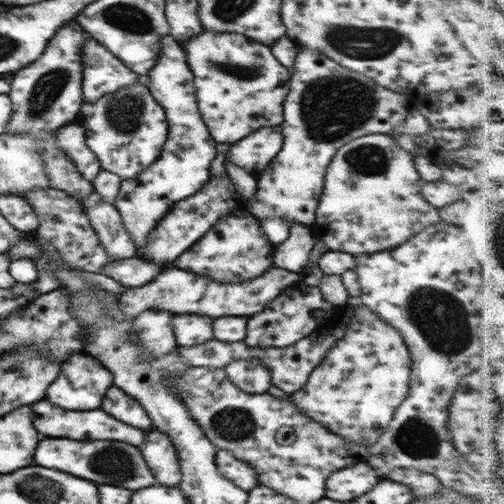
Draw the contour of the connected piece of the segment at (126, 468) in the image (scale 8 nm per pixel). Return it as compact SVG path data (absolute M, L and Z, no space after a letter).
M48 437L38 444L34 460L38 466L56 468L56 470L62 470L68 474L76 474L78 478L88 478L98 485L118 486L136 491L148 488L157 482L140 450L137 446L116 440L74 442L68 438L56 440L56 438Z

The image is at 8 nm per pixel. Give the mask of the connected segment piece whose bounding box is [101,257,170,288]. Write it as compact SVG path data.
M136 257L116 260L104 266L101 270L103 275L113 278L120 285L128 288L140 288L150 284L150 281L160 274L164 269L170 268L170 264L156 265Z

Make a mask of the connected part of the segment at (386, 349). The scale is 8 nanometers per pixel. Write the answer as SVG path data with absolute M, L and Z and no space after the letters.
M363 304L354 308L348 330L328 351L324 362L314 368L306 384L289 399L308 417L351 444L373 445L387 428L395 410L409 393L411 357L403 336Z

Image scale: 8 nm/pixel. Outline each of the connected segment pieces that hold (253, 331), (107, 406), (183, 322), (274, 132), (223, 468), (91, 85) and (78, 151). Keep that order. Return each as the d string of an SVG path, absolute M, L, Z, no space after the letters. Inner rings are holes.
M301 281L290 286L290 288L286 288L282 294L278 294L270 304L267 304L260 314L256 314L248 320L248 334L243 340L252 348L256 348L256 346L258 348L290 346L319 328L319 320L315 312L318 310L328 312L331 309L334 309L334 306L324 300L320 288L306 286Z
M112 385L102 402L102 410L114 416L116 420L136 428L150 431L153 429L152 420L145 411L145 408L121 388Z
M177 314L172 317L171 323L178 348L196 346L212 338L212 318Z
M265 126L232 143L225 154L225 164L227 160L258 177L278 154L282 143L283 134L280 127Z
M218 449L215 463L220 474L246 492L260 485L256 471L248 463L238 460L229 450Z
M92 37L83 44L81 61L83 99L86 103L96 102L104 94L138 83L138 75Z
M73 120L70 124L61 126L53 133L60 150L63 150L67 157L74 162L80 174L92 182L101 171L101 166L98 157L86 144L84 128L80 126L79 122Z

